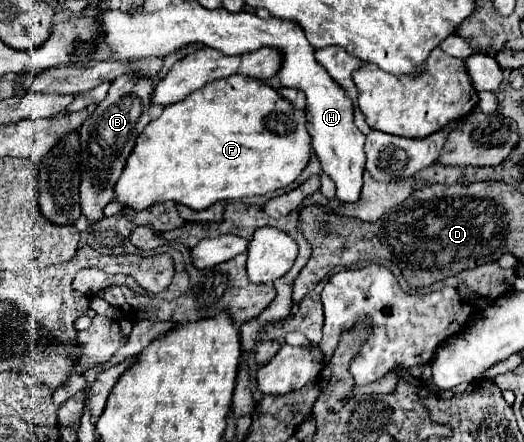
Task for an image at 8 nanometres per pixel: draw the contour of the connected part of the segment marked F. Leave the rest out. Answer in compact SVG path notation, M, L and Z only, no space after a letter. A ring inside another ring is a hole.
M231 75L211 81L189 93L183 101L165 107L163 113L145 127L145 133L137 137L137 145L113 187L113 201L121 203L123 209L133 211L143 211L163 201L177 201L201 211L218 201L239 200L287 187L303 171L309 157L311 149L309 133L305 129L305 111L297 111L267 83L243 75Z

